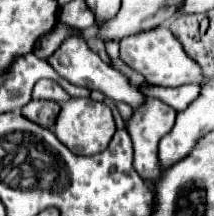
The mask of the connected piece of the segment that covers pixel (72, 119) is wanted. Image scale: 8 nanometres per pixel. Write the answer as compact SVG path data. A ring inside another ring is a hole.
M79 97L79 99L69 99L67 103L63 103L61 113L57 115L53 133L75 155L97 155L107 149L107 145L115 133L115 121L113 121L111 109L105 103L97 103L93 99Z

